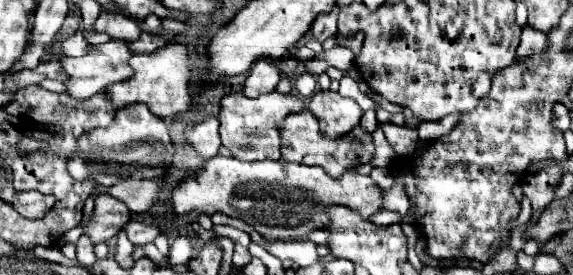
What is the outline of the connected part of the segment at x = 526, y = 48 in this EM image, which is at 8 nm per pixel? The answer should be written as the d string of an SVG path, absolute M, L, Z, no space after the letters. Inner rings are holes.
M526 25L524 31L522 31L522 41L520 41L516 55L528 57L528 55L534 55L534 53L544 53L546 49L548 49L548 37Z

